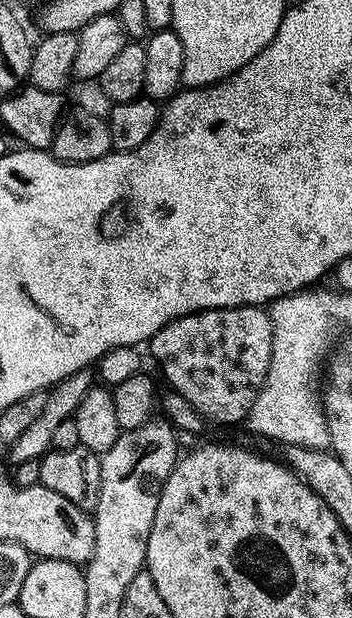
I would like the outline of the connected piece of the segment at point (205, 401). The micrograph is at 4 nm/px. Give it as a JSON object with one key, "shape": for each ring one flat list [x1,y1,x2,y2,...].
{"shape":[[262,305,221,306,217,310,199,310,196,314,186,314,165,323,151,337,149,343,152,356,163,365,167,386,189,401,208,423,242,423,246,419,253,400,259,395,259,389,263,387,272,348,271,315]]}

